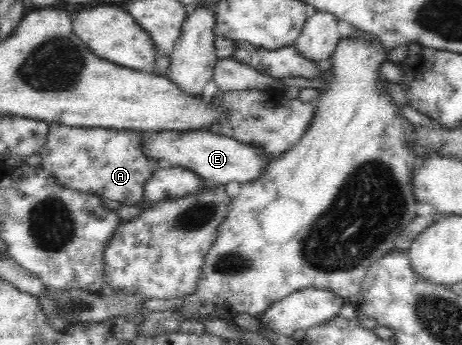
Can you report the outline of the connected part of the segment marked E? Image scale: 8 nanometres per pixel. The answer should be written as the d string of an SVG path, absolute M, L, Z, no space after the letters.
M208 130L143 132L143 152L161 164L189 169L203 178L208 187L227 185L231 181L249 183L261 176L268 167L269 156L263 148L237 141L232 137Z

